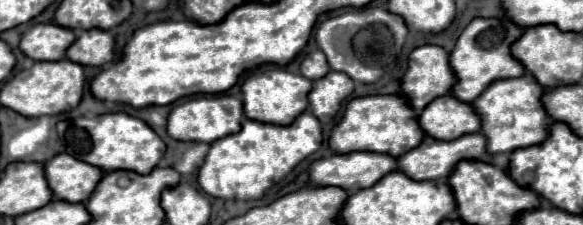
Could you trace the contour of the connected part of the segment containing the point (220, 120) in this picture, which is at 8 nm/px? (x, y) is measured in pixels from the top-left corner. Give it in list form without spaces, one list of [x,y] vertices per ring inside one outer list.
[[[215,95],[215,97],[195,97],[185,103],[179,103],[173,107],[167,119],[167,131],[173,139],[179,141],[203,141],[213,143],[215,139],[221,139],[225,135],[237,133],[241,129],[241,99],[231,95]]]

